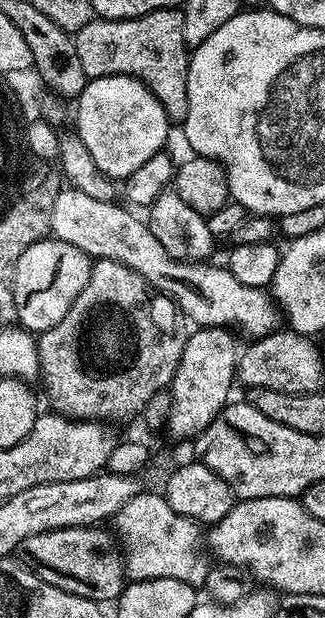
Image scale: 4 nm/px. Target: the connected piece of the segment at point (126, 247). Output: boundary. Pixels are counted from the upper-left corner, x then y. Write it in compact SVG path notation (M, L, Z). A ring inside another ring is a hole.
M67 186L62 200L54 208L52 236L55 240L76 246L76 250L84 250L84 254L91 258L115 260L136 270L136 274L144 277L151 286L170 297L178 305L183 317L190 319L191 316L195 325L203 328L229 326L239 333L247 332L250 338L267 336L275 331L274 322L278 316L267 289L244 286L244 282L232 278L229 268L225 266L213 268L210 262L192 263L172 259L164 246L156 242L156 234L152 234L149 223L133 214L138 215L121 203L99 202Z

